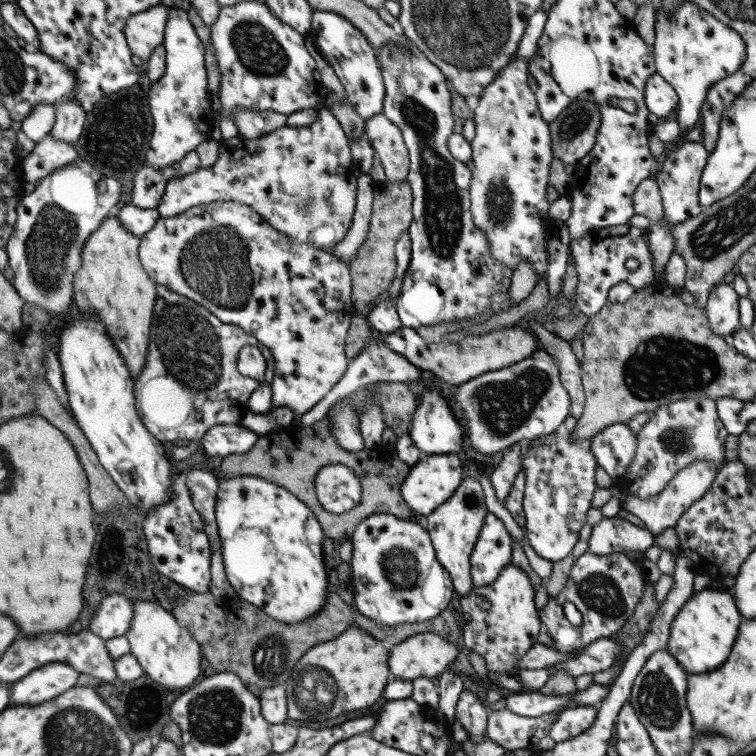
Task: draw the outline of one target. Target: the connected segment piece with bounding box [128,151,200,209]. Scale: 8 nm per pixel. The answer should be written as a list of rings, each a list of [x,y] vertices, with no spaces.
[[[196,151],[190,152],[181,161],[162,168],[142,167],[128,189],[131,203],[141,209],[156,209],[170,179],[194,173],[199,168],[200,158]]]

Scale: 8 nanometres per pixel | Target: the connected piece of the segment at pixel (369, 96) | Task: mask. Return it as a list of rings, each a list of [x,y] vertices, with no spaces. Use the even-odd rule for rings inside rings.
[[[313,10],[311,33],[316,38],[316,44],[324,53],[334,69],[337,78],[345,89],[347,100],[354,110],[366,121],[383,112],[385,97],[384,79],[380,71],[380,62],[374,53],[374,47],[362,32],[346,18],[328,11]]]

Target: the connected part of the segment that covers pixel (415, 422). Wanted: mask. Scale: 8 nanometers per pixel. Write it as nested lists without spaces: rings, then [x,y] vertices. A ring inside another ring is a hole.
[[[432,388],[423,390],[421,401],[414,411],[409,431],[414,444],[423,456],[457,453],[461,450],[465,430],[462,422],[456,419],[454,408],[450,406],[451,404],[440,394],[440,390]]]

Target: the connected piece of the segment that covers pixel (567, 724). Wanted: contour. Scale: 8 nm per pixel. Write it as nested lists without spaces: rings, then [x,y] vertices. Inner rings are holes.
[[[594,706],[566,708],[555,718],[548,736],[556,743],[570,740],[588,730],[596,722],[597,714],[598,707]]]

